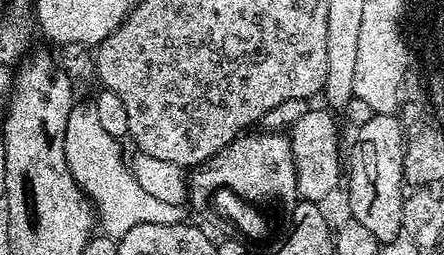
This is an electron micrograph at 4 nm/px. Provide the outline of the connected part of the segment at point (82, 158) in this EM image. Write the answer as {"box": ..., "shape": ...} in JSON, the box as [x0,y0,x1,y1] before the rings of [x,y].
{"box":[65,100,186,238],"shape":[[[78,100],[67,115],[67,131],[65,132],[65,154],[67,167],[76,179],[77,186],[85,190],[86,196],[95,206],[99,218],[99,229],[104,236],[121,238],[131,231],[131,227],[139,227],[139,223],[179,223],[185,221],[186,206],[175,203],[163,203],[155,199],[150,192],[143,191],[139,181],[130,169],[127,157],[121,154],[122,142],[116,137],[107,135],[99,124],[99,115],[95,115],[93,101]]]}

